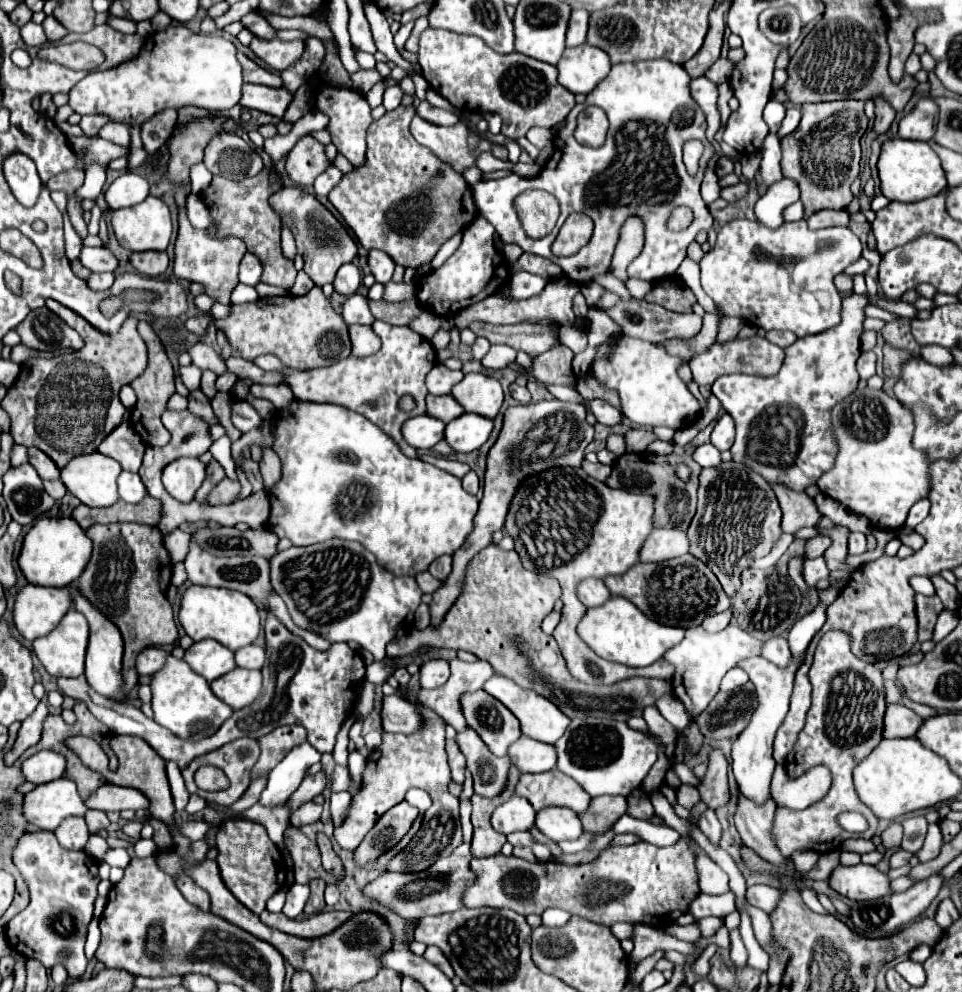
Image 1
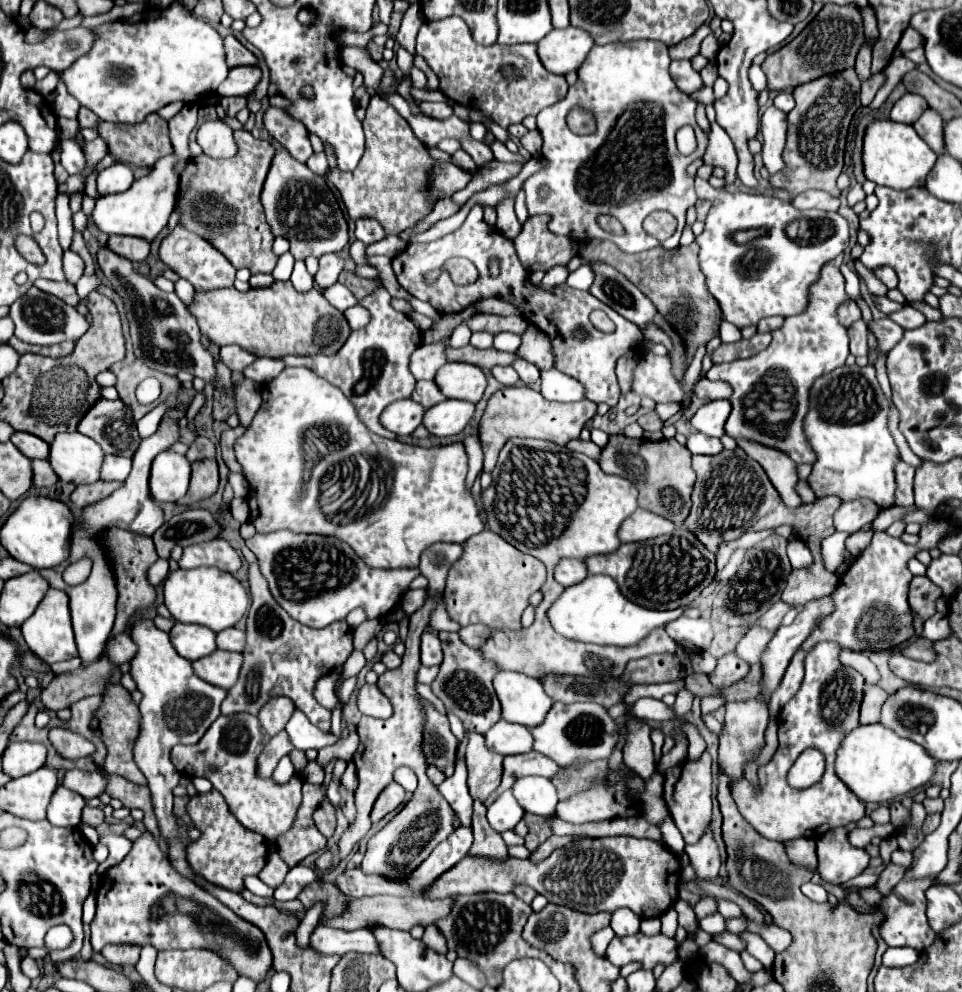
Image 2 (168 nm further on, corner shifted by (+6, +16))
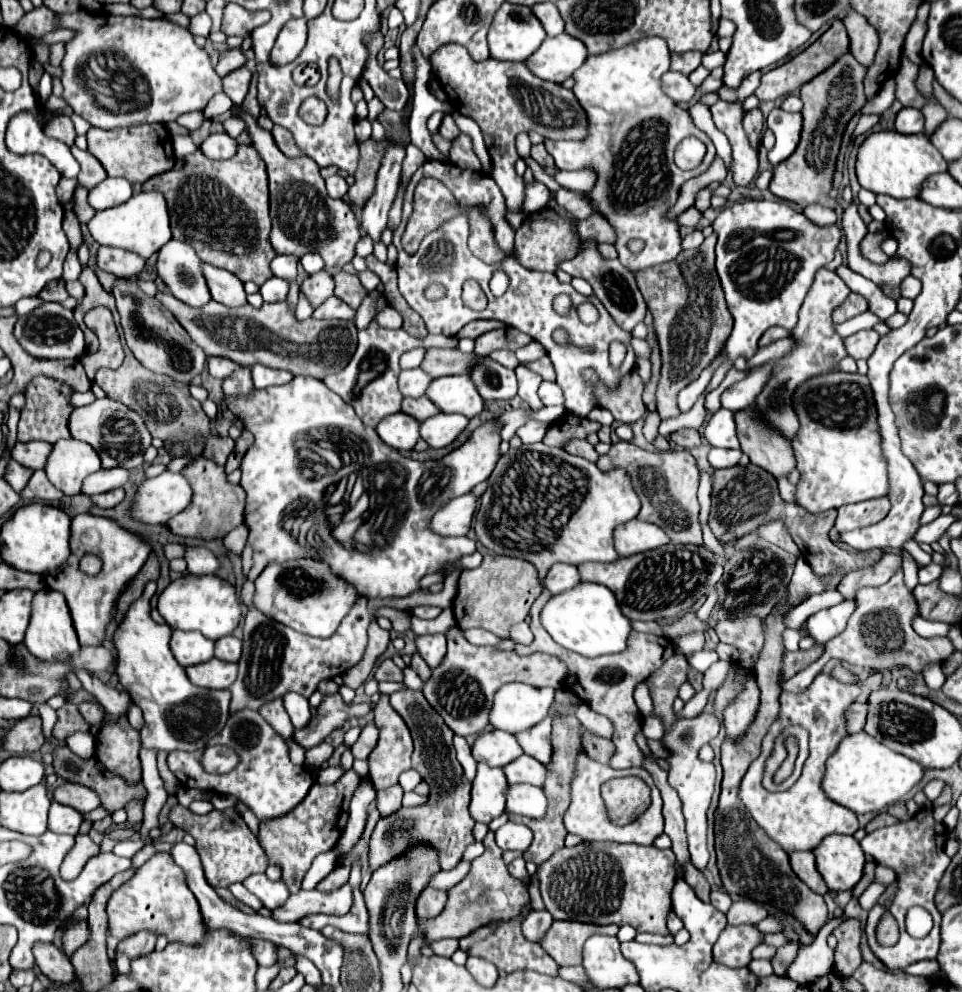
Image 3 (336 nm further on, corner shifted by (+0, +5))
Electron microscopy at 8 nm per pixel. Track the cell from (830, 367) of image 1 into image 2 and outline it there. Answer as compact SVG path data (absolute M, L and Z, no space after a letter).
M826 264L824 270L820 270L820 280L812 284L808 298L808 308L802 314L786 318L784 324L772 332L768 348L746 360L714 364L706 374L708 380L726 380L734 388L730 436L774 446L788 452L796 464L814 464L816 460L802 432L802 420L808 412L808 392L818 376L842 366L850 354L848 332L836 316L836 308L848 300L840 268Z

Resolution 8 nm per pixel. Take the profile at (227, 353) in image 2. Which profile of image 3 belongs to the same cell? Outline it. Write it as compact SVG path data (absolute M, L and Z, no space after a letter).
M208 357L208 373L212 377L218 377L218 379L226 379L230 377L236 369L240 369L238 363L230 361L230 359L224 359L224 357Z

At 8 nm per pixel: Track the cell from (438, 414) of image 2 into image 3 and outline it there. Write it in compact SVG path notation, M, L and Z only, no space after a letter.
M438 413L420 425L420 437L432 447L448 447L468 425L468 417L458 413Z

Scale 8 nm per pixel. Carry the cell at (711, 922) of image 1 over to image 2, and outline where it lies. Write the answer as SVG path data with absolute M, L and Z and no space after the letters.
M712 914L712 916L706 916L700 920L700 928L704 932L708 932L710 936L722 934L726 930L726 920L722 918L722 914Z

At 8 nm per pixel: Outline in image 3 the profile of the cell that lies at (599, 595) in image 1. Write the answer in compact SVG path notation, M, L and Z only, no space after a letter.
M556 563L552 569L550 569L550 575L546 577L544 581L548 585L548 589L558 595L562 591L568 591L572 587L576 587L580 583L580 573L578 573L578 567L574 565L562 565L562 563Z

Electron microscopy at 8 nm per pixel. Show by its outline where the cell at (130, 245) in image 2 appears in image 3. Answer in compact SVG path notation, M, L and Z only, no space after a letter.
M100 247L96 263L100 269L104 269L116 277L136 277L144 269L146 259L142 259L138 253L130 253L126 249Z

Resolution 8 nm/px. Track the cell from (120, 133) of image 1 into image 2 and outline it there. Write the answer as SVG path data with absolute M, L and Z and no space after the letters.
M68 140L62 142L62 148L64 148L60 158L62 166L66 168L68 174L78 174L84 168L84 154L81 148L76 142L68 142Z

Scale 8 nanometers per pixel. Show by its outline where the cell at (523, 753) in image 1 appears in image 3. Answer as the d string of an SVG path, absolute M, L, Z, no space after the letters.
M486 731L472 745L472 755L476 761L482 761L490 767L504 767L522 755L522 747L512 733L506 731Z

